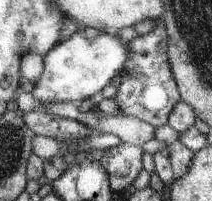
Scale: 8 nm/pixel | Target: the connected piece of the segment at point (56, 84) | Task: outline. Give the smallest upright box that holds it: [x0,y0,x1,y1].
[31,30,129,104]

